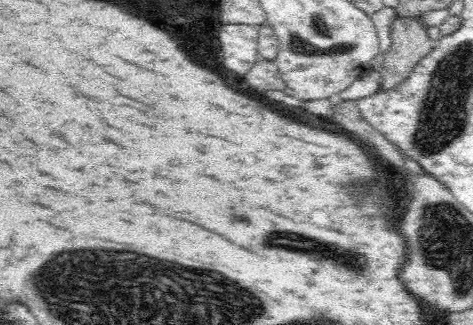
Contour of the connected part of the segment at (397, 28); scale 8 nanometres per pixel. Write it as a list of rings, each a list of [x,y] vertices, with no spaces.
[[[396,16],[394,24],[392,24],[392,34],[394,43],[391,52],[383,59],[384,69],[380,76],[379,92],[398,90],[400,84],[406,83],[421,62],[433,52],[433,40],[419,27],[418,21],[414,18]]]

